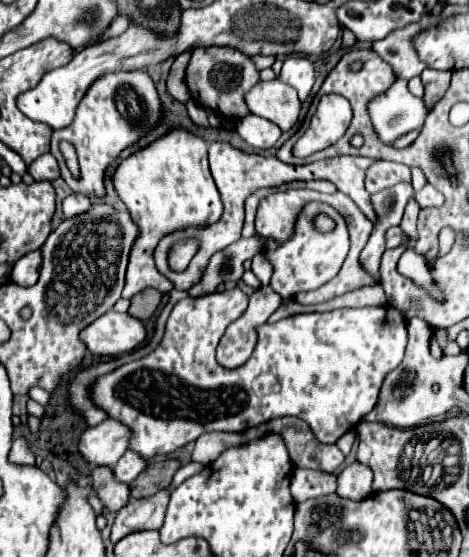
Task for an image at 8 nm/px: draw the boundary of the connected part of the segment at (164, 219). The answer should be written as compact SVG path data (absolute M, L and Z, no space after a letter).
M174 130L122 160L114 174L114 188L126 204L132 222L140 230L130 252L122 298L132 298L144 288L156 288L164 294L170 292L174 284L158 272L152 256L158 242L176 230L210 226L222 216L220 194L208 168L208 144L202 138L186 134L184 130Z

